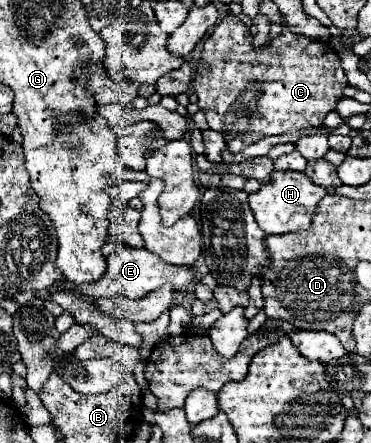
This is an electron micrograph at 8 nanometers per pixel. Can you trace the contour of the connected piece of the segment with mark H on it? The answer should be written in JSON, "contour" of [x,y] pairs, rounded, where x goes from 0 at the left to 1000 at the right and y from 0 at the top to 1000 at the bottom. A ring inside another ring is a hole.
{"contour":[[[739,388],[733,411],[717,420],[701,420],[701,433],[674,438],[668,456],[679,465],[695,510],[717,528],[771,528],[771,524],[830,515],[841,501],[841,488],[857,474],[863,451],[879,438],[884,433],[868,420],[841,415],[841,406],[825,402],[814,388]]]}

